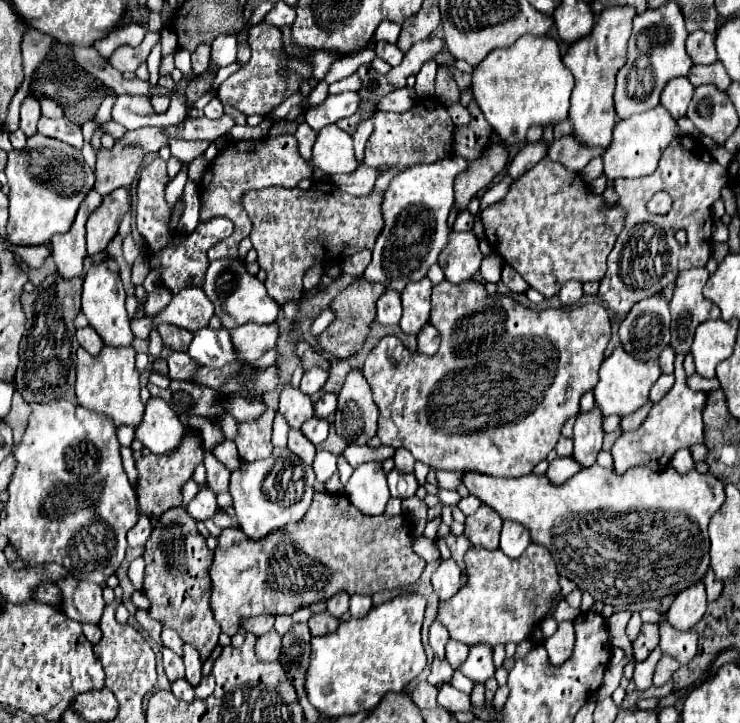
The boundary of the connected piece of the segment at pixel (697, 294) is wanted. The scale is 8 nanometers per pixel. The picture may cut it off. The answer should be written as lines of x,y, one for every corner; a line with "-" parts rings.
706,267
686,269
676,279
676,289
670,299
672,311
672,347
676,353
690,353
694,331
708,319
718,319
720,309
702,295
710,273

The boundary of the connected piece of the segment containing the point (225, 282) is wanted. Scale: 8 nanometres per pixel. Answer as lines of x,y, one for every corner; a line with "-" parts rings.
218,259
212,261
206,273
204,287
206,295
216,307
216,315
222,319
222,325
226,329
236,329
248,321
254,323
274,323
276,315
280,311
278,303
266,293
266,287
262,281
258,281
254,275
250,275
240,259

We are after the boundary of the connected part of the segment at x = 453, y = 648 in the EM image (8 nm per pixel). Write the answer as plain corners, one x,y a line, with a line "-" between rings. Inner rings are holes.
450,639
446,645
446,659
452,665
452,669
458,669
466,661
466,657
468,657
468,647
460,641

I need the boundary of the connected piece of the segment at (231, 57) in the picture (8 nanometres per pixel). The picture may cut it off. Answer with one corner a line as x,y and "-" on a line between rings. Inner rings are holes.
220,35
212,43
212,63
226,67
236,61
236,35

